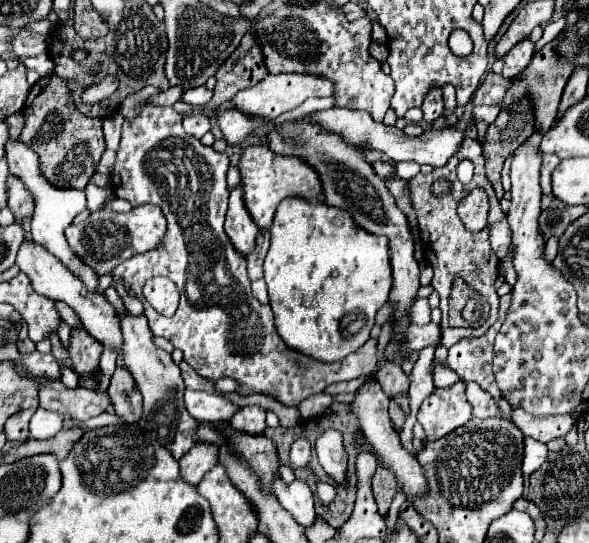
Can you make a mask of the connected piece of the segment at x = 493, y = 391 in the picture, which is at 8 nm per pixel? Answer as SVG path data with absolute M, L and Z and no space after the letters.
M511 294L499 299L499 320L489 328L489 332L481 338L465 338L457 342L455 346L449 348L449 356L445 360L445 366L451 368L453 372L459 374L461 380L473 380L477 382L485 392L489 392L493 398L501 396L501 390L497 388L493 370L491 370L491 360L493 360L493 342L495 334L499 332L509 304L511 304Z

